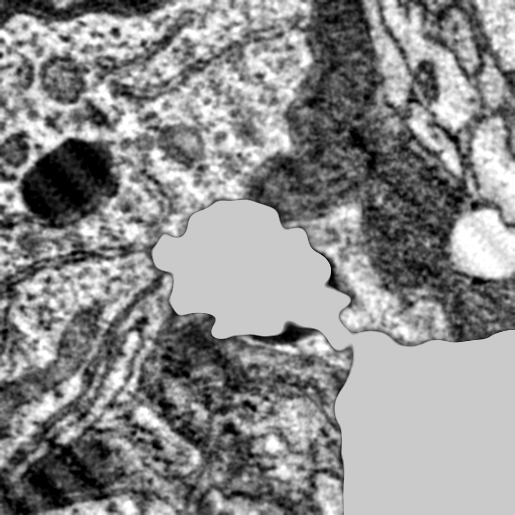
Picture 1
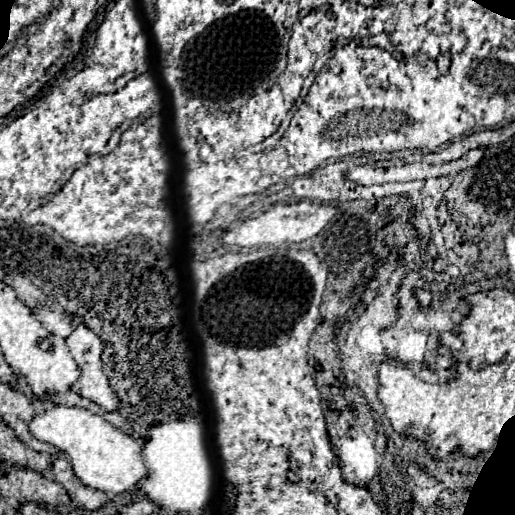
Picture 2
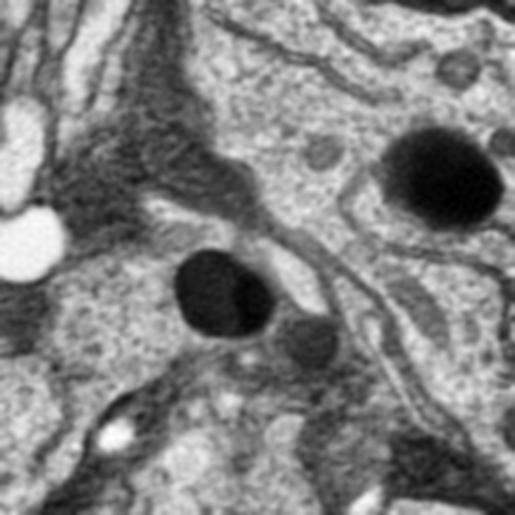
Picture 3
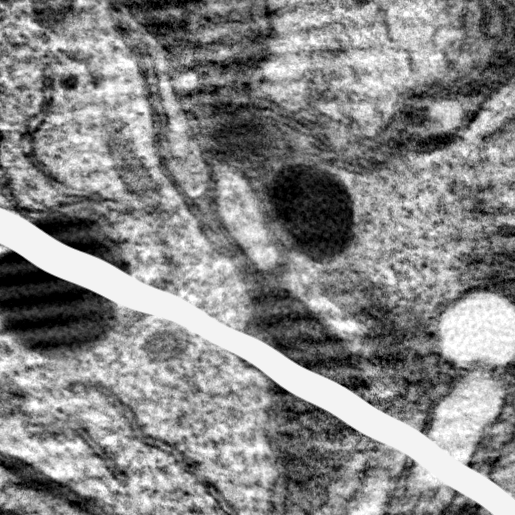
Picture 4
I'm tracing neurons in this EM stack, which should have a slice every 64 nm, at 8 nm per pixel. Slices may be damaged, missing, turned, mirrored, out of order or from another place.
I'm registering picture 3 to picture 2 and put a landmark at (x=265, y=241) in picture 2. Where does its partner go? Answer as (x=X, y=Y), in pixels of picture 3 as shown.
(x=283, y=275)

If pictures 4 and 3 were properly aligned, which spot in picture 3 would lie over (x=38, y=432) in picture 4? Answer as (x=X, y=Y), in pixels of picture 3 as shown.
(x=418, y=42)

